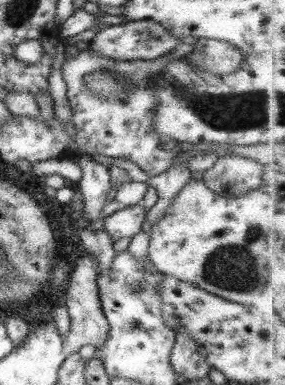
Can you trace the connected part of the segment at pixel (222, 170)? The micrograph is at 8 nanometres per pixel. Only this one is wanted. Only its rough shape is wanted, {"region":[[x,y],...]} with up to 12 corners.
{"region":[[226,154],[203,172],[220,197],[240,197],[262,187],[264,168]]}

